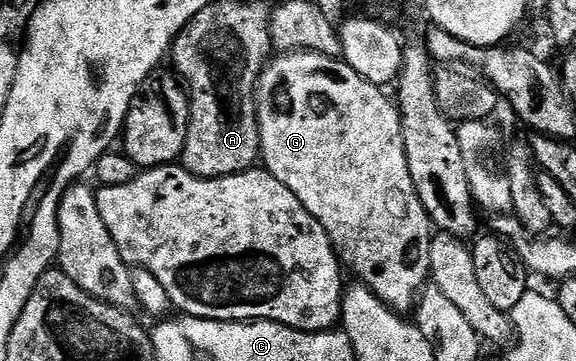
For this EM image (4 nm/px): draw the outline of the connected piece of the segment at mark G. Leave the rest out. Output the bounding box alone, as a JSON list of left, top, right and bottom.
[258,50,432,316]

